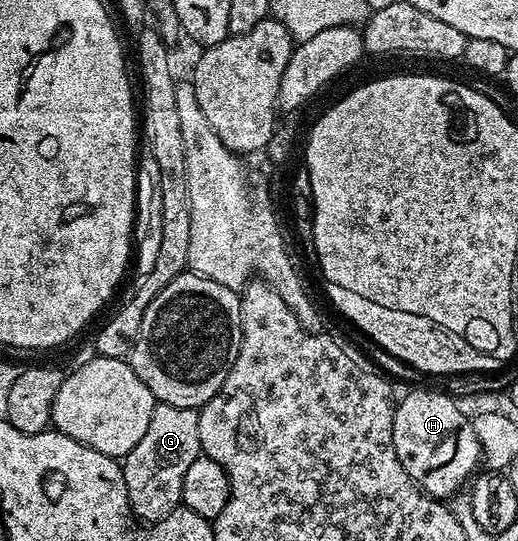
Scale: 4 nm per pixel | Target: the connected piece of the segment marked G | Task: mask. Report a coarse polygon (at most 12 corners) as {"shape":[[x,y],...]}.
{"shape":[[156,403],[122,457],[129,506],[155,524],[201,454],[194,408]]}

